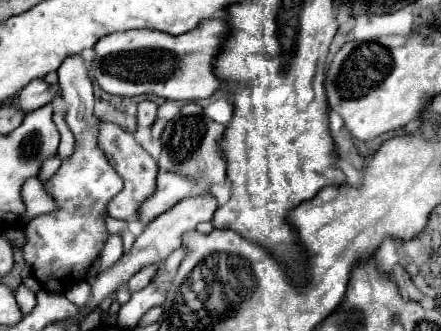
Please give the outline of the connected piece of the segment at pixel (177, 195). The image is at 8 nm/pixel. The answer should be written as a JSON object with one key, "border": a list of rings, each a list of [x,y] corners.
{"border":[[[161,172],[157,176],[157,190],[155,194],[145,200],[139,208],[139,222],[145,226],[149,220],[159,216],[161,212],[169,210],[179,200],[197,194],[197,180],[191,180],[187,176],[179,176],[175,172]]]}

